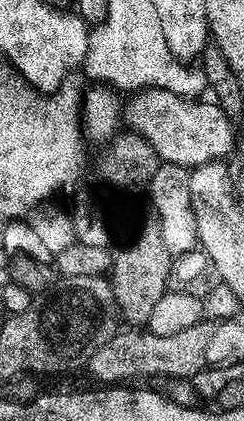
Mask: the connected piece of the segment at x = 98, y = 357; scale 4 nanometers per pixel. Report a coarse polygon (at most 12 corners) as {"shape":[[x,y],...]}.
{"shape":[[215,326],[175,335],[119,330],[88,371],[106,385],[134,375],[190,379],[207,366]]}

